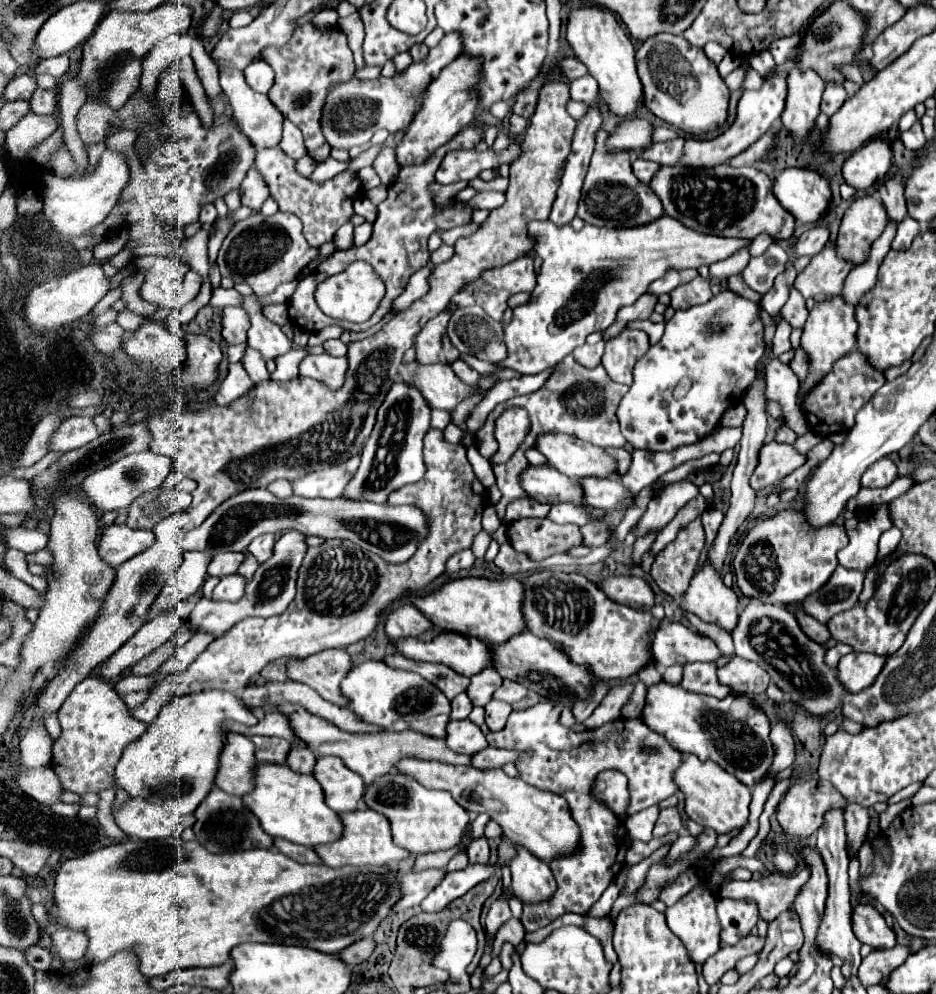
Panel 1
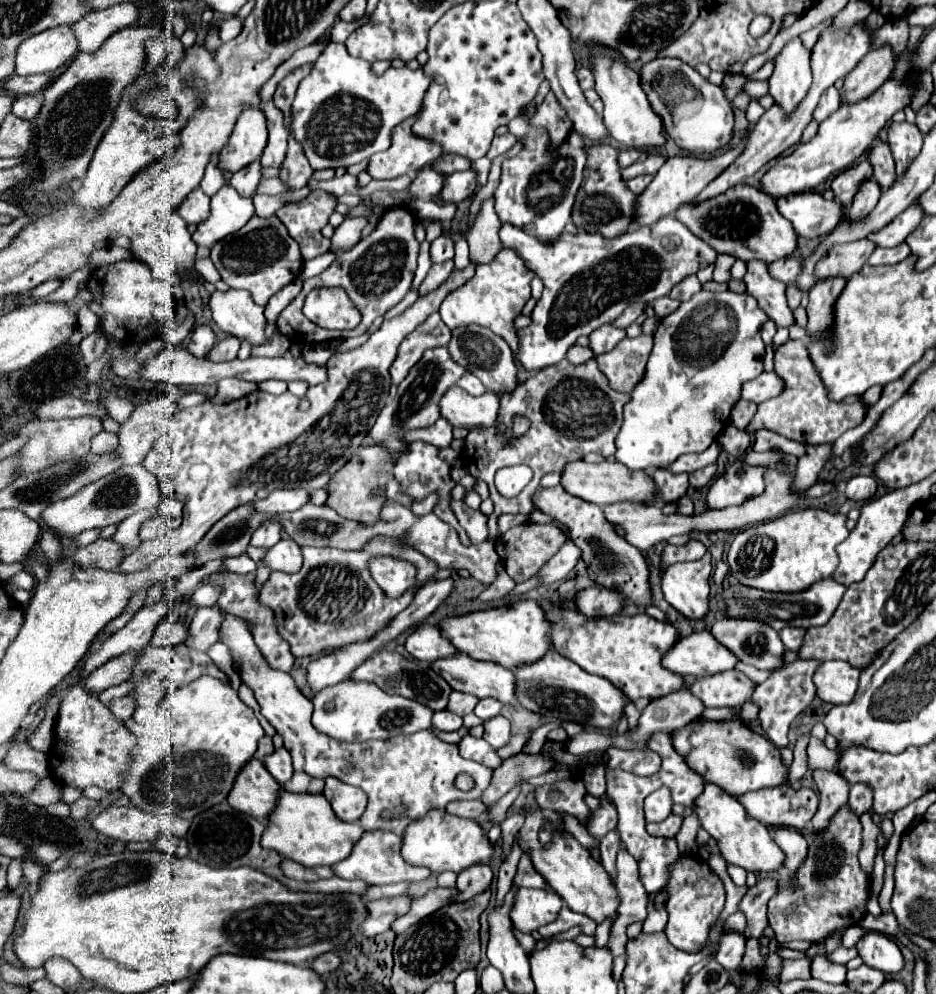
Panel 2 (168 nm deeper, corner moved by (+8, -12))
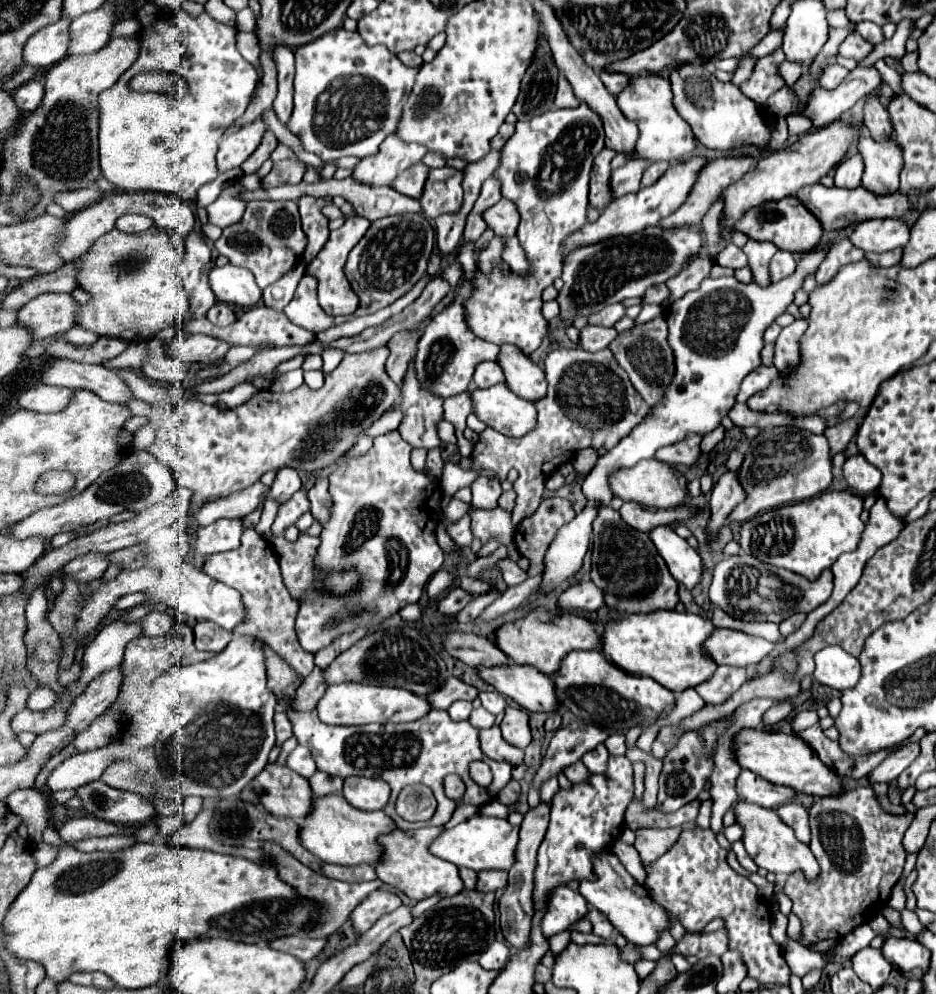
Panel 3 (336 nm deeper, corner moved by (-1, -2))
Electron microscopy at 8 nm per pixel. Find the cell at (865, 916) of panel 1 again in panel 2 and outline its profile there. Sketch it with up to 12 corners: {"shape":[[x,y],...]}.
{"shape":[[878,931],[856,943],[868,967],[898,973],[904,965],[896,941]]}

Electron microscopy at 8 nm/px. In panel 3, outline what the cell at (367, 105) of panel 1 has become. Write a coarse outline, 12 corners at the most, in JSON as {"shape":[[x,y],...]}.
{"shape":[[337,27],[295,49],[285,127],[321,161],[369,157],[417,67]]}

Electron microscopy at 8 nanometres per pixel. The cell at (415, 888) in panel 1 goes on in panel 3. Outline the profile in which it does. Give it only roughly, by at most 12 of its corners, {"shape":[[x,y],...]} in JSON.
{"shape":[[377,889],[353,909],[353,929],[365,933],[401,905],[399,895]]}

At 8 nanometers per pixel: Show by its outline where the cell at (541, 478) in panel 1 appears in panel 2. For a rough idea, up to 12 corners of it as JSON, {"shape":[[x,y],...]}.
{"shape":[[538,487],[534,509],[582,549],[598,585],[650,605],[646,559],[602,507]]}

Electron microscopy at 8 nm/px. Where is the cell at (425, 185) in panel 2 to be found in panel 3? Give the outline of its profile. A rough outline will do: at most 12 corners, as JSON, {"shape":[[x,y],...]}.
{"shape":[[409,167],[391,187],[419,199],[429,167]]}

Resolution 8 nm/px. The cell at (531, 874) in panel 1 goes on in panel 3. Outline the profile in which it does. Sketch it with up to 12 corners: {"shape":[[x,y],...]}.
{"shape":[[559,887],[541,921],[545,937],[569,931],[587,915],[581,893]]}

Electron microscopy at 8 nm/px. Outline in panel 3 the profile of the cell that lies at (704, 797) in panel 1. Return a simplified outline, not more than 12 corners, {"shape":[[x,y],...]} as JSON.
{"shape":[[735,803],[751,859],[779,877],[819,863],[775,809]]}

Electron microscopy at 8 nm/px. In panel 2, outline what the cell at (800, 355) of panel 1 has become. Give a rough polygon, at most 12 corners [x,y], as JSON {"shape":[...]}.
{"shape":[[806,341],[774,355],[784,393],[758,405],[748,433],[834,443],[870,409],[832,401]]}

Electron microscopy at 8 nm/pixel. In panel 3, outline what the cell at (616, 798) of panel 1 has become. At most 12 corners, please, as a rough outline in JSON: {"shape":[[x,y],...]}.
{"shape":[[605,743],[581,757],[591,773],[605,771],[609,751]]}

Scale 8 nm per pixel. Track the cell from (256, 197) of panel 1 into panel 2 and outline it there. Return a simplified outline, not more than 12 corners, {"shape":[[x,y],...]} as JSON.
{"shape":[[260,161],[232,175],[232,185],[242,197],[254,197],[262,167]]}

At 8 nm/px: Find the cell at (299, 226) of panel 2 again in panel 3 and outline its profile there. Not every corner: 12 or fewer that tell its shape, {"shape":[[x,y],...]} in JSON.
{"shape":[[301,197],[299,213],[307,247],[305,263],[329,239],[329,219],[321,213],[331,199]]}

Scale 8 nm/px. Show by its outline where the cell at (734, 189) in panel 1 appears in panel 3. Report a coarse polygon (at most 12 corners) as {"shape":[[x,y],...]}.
{"shape":[[795,197],[747,211],[735,229],[789,253],[819,245],[819,219]]}

